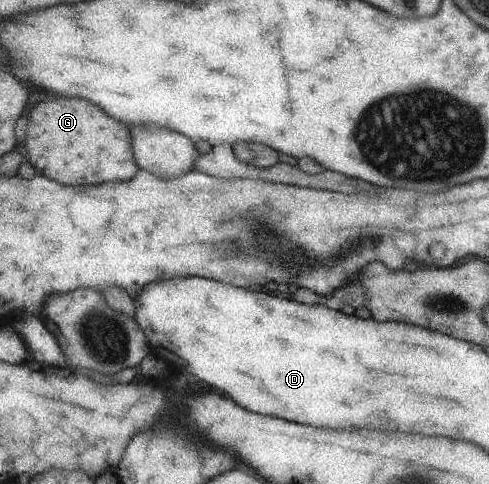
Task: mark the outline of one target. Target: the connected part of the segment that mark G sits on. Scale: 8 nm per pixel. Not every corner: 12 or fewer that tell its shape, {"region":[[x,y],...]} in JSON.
{"region":[[84,99],[32,107],[21,151],[62,185],[136,173],[126,125]]}

